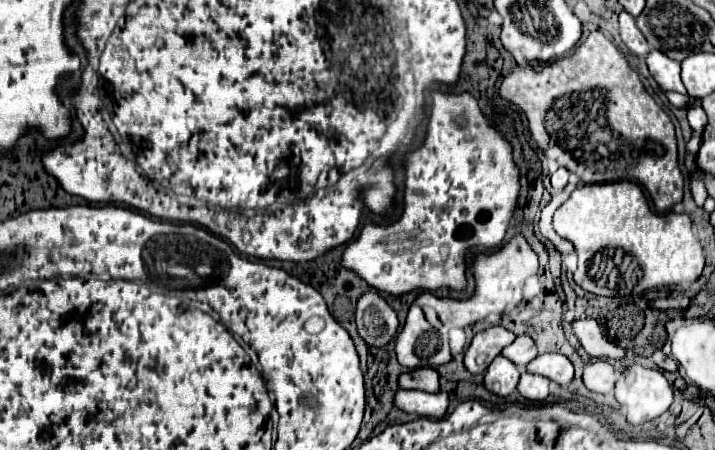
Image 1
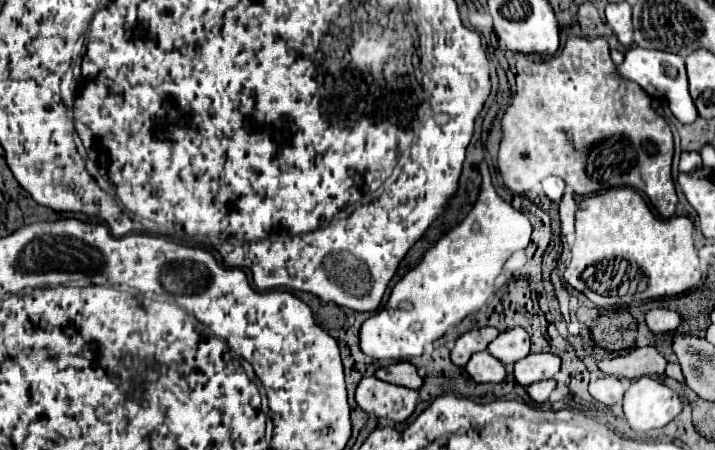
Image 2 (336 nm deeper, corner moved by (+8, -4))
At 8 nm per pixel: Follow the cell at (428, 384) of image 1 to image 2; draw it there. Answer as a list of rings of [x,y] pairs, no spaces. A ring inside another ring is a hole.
[[[406,361],[382,367],[374,375],[386,383],[402,385],[408,389],[420,389],[420,385],[422,385],[422,377],[416,373],[416,367],[412,363],[406,363]]]

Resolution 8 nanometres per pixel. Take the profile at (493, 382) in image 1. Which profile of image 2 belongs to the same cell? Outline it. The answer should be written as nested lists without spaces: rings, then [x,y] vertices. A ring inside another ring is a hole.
[[[488,351],[474,353],[466,365],[466,371],[476,383],[500,383],[506,377],[504,365]]]

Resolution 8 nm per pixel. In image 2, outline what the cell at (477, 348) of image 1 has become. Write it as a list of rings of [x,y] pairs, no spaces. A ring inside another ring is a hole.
[[[494,327],[474,329],[474,331],[460,335],[452,349],[452,363],[458,367],[464,367],[468,363],[468,357],[476,351],[484,351],[494,337],[498,337],[498,329]]]

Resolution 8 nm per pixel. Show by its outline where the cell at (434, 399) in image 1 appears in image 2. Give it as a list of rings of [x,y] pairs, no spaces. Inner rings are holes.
[[[364,377],[356,387],[356,403],[376,417],[404,421],[416,409],[418,391],[390,385],[376,377]]]

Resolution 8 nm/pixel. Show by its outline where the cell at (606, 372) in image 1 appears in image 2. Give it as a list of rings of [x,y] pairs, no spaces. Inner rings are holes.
[[[600,377],[590,383],[590,395],[602,405],[620,403],[624,397],[624,383],[618,377]]]

